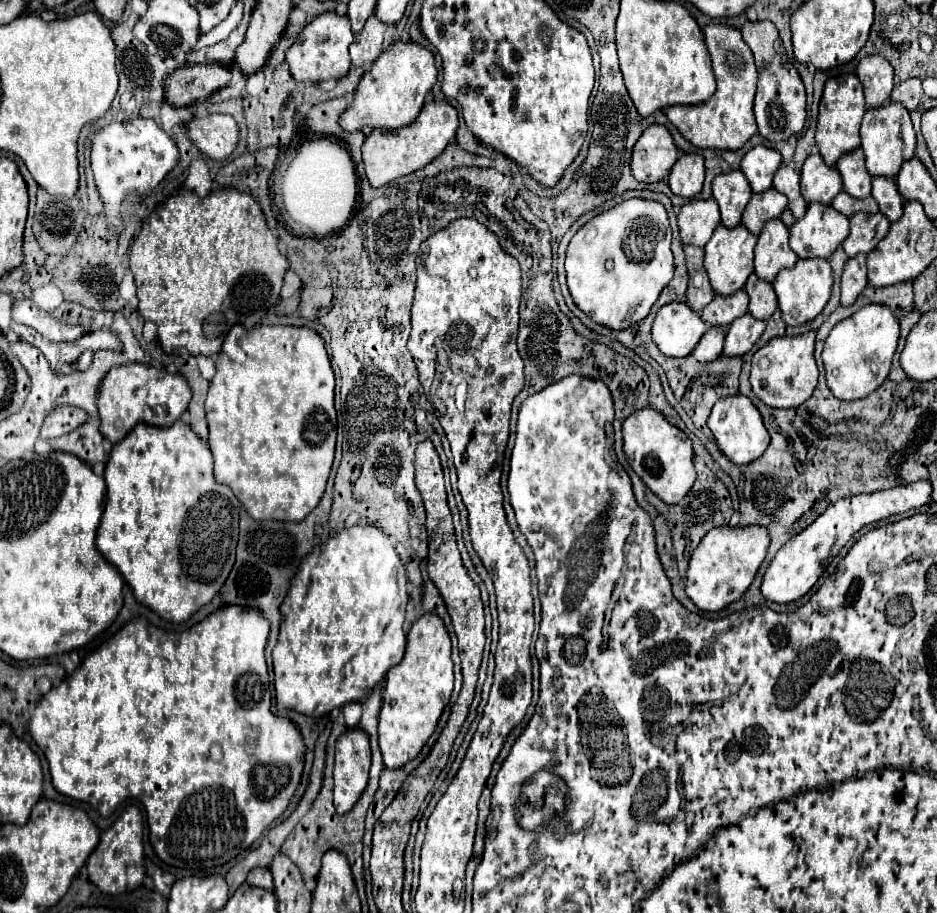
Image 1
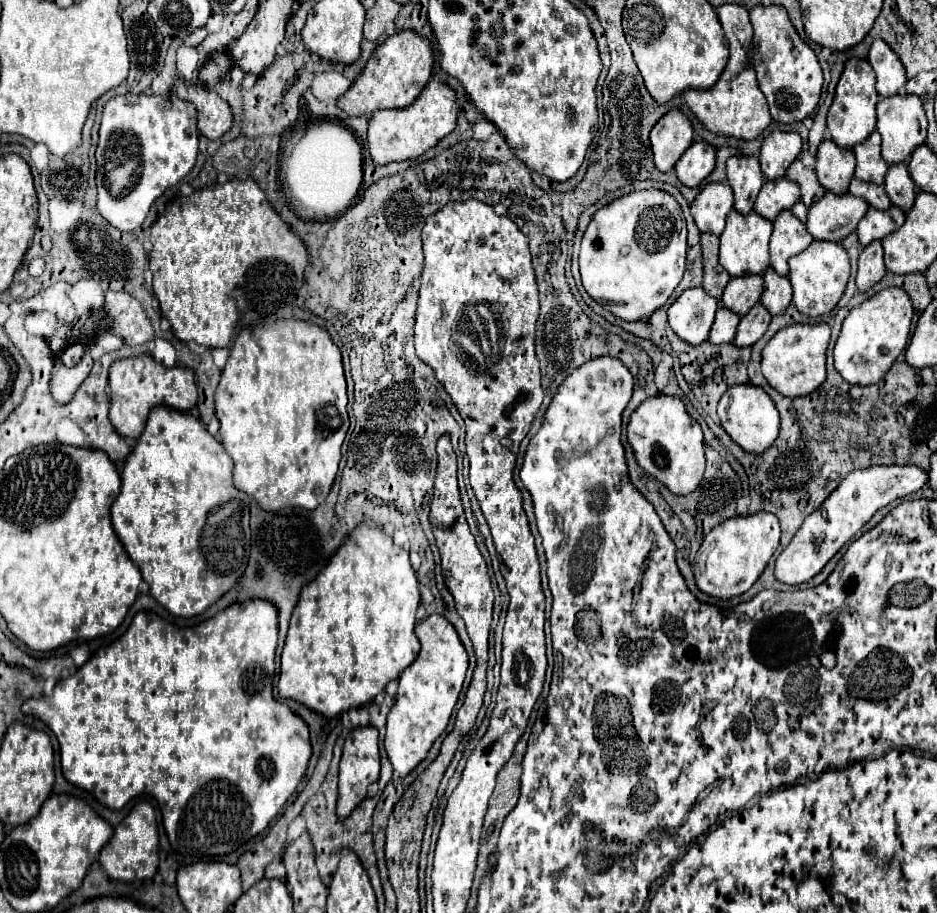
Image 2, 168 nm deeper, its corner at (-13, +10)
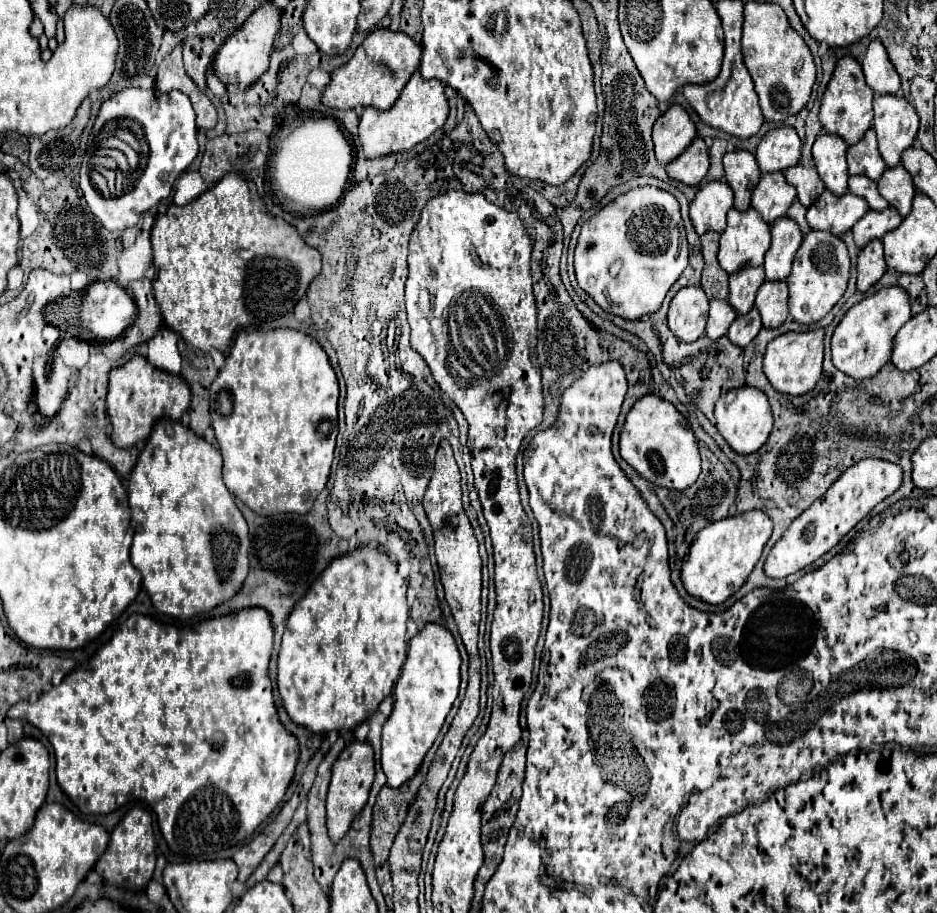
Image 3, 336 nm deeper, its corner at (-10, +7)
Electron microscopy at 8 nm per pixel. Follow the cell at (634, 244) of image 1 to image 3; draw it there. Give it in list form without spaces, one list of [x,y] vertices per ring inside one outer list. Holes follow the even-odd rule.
[[[634,187],[602,207],[582,225],[574,251],[578,285],[604,311],[622,319],[658,311],[686,265],[688,243],[678,201],[658,187]]]

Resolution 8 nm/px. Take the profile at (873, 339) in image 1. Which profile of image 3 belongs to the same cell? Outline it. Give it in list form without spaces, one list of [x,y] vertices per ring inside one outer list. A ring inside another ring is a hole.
[[[896,285],[884,287],[878,293],[852,305],[832,335],[834,367],[854,379],[866,379],[870,375],[876,375],[890,361],[892,341],[894,341],[898,329],[910,317],[912,317],[912,313],[910,313],[908,293]]]

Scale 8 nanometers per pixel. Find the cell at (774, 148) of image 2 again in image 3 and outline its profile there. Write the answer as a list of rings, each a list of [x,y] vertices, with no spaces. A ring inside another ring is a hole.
[[[776,127],[764,135],[756,149],[756,161],[762,173],[784,171],[800,159],[802,141],[794,127]]]

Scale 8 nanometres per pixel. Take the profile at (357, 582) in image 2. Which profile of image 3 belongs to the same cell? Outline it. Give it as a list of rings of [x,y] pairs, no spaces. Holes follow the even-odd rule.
[[[358,547],[352,553],[340,555],[338,559],[334,559],[334,563],[330,563],[330,567],[326,567],[326,571],[322,571],[322,575],[314,581],[314,587],[310,587],[310,591],[296,603],[296,609],[290,613],[290,619],[286,621],[286,631],[282,637],[282,647],[280,647],[280,655],[278,655],[278,691],[284,703],[284,709],[288,713],[288,717],[296,723],[306,727],[312,733],[326,733],[326,731],[354,731],[360,723],[364,723],[382,703],[382,699],[392,695],[392,689],[402,673],[402,665],[406,659],[406,621],[408,621],[408,603],[406,603],[406,579],[402,579],[398,575],[396,563],[392,563],[388,559],[388,555],[384,555],[382,551],[378,551],[376,547]]]

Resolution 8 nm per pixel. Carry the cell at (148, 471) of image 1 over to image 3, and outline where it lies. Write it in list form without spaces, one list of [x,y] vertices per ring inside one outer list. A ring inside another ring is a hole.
[[[158,421],[128,479],[128,497],[134,527],[130,559],[142,573],[142,585],[160,613],[188,619],[212,611],[240,591],[248,575],[250,535],[240,509],[222,481],[222,455],[216,447],[178,421]]]

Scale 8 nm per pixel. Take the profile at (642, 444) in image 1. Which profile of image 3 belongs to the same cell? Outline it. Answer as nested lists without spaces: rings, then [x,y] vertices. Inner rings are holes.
[[[652,393],[638,399],[626,415],[620,431],[620,455],[644,479],[666,489],[684,491],[700,475],[700,453],[690,423],[670,401]]]

